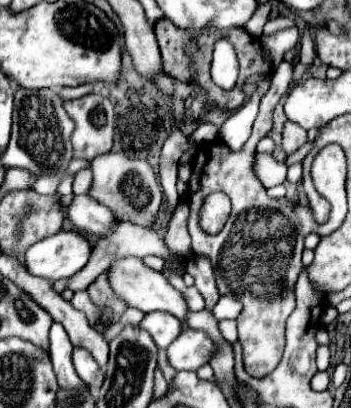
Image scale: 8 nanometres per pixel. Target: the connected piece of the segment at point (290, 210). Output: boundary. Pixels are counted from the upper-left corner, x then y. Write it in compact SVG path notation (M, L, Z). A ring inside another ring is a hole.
M282 63L278 67L278 71L272 77L272 85L270 91L264 95L262 103L260 103L260 111L258 117L254 121L254 129L250 139L244 143L244 147L240 151L232 151L222 139L210 141L210 143L202 143L194 155L192 161L192 175L188 181L188 205L190 205L190 217L188 217L188 231L192 237L192 253L194 255L204 255L212 261L214 267L214 275L216 275L216 283L222 295L234 295L242 301L244 309L238 315L238 341L242 345L244 351L244 367L250 375L254 377L264 377L268 375L282 359L282 351L284 351L284 329L286 329L286 319L290 317L292 309L296 307L296 299L294 299L294 283L302 271L302 249L304 249L304 237L312 231L318 229L314 217L312 217L312 209L310 207L300 207L296 203L284 203L280 199L270 199L266 195L264 185L260 183L260 179L254 173L254 155L256 155L256 145L262 137L266 137L272 129L272 113L274 107L278 105L280 97L288 91L292 81L292 65L290 63ZM214 191L224 191L230 201L232 201L232 215L228 219L228 223L224 225L224 229L218 235L208 235L200 229L198 225L198 213L200 213L200 205L204 201L204 197L208 193Z

